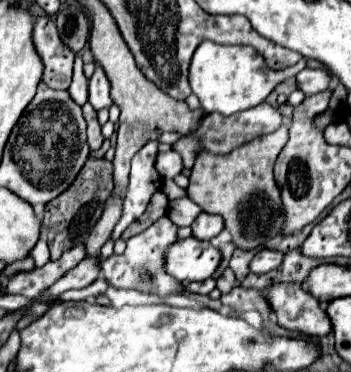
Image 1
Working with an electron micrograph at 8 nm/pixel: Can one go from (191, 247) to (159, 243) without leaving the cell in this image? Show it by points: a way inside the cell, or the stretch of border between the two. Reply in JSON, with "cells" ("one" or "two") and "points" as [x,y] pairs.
{"cells":"two","points":[[179,240],[172,244],[172,247],[168,250],[166,268],[168,274],[175,276],[186,285]]}

